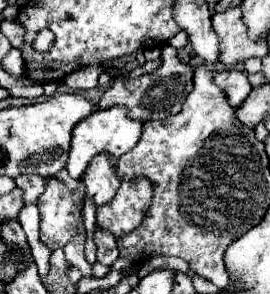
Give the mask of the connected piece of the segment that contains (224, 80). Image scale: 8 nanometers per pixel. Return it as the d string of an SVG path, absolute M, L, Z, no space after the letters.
M223 70L215 76L217 86L225 88L225 94L229 96L229 104L233 104L235 108L249 96L251 92L251 84L247 80L247 74L243 70Z

